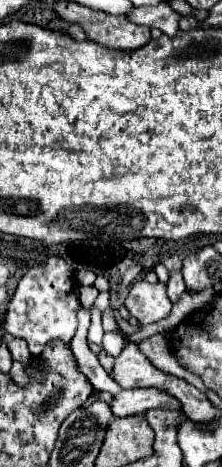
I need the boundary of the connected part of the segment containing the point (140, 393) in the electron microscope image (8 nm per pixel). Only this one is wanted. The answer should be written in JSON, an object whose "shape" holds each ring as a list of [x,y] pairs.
{"shape":[[[156,388],[122,390],[116,396],[112,396],[112,402],[108,406],[114,416],[134,416],[152,408],[180,410],[180,402],[174,396]]]}

